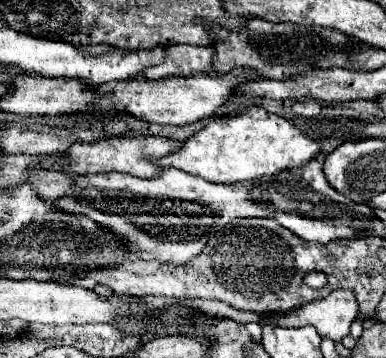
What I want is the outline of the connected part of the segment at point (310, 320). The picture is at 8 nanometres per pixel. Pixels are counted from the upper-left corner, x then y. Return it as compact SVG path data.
M335 290L331 292L327 298L321 300L313 300L307 304L301 304L299 308L293 308L289 312L277 312L277 314L269 314L267 318L261 318L259 324L261 326L281 326L281 328L301 328L301 326L315 326L321 338L331 338L333 342L341 342L347 334L349 334L349 326L355 320L355 312L357 312L357 300L355 294L351 290Z

